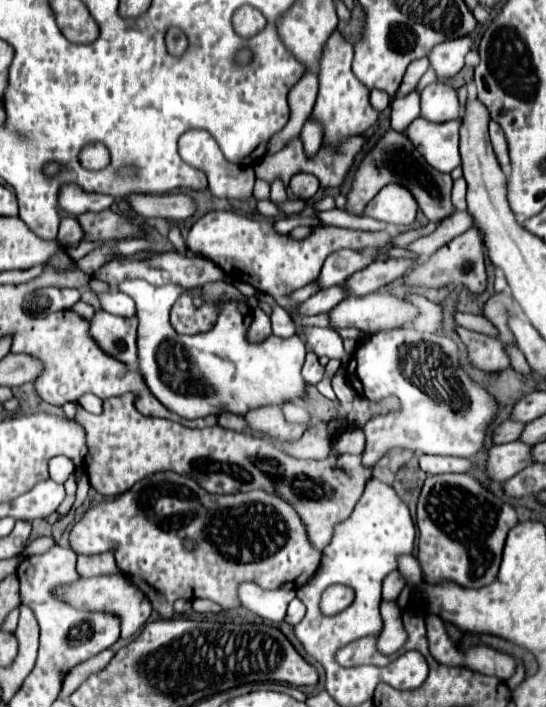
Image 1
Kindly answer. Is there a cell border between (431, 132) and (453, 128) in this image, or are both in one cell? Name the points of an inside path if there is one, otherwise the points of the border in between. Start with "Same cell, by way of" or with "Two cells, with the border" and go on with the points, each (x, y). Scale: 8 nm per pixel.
Same cell, by way of (442, 129)

